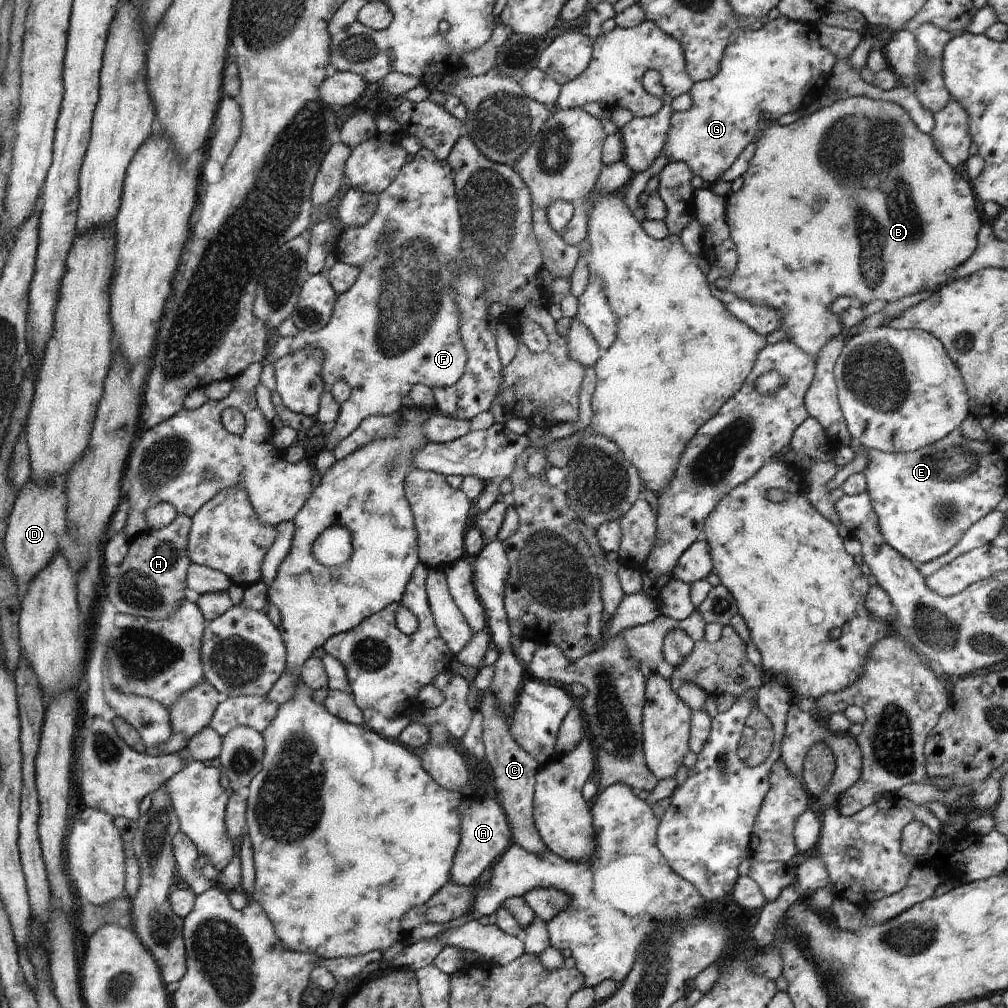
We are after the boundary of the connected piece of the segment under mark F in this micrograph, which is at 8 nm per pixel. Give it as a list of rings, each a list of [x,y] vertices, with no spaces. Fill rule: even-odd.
[[[422,147],[415,155],[411,162],[406,163],[398,173],[398,176],[390,183],[390,186],[386,187],[379,196],[377,202],[377,209],[372,215],[370,220],[367,220],[362,226],[346,228],[341,232],[339,236],[337,246],[334,250],[334,255],[341,263],[348,263],[355,267],[360,267],[360,274],[356,277],[355,283],[343,293],[340,293],[336,297],[334,303],[333,315],[330,322],[326,324],[324,328],[314,331],[298,331],[293,337],[281,337],[278,336],[274,350],[272,350],[273,356],[269,359],[272,360],[282,358],[284,355],[295,353],[296,351],[318,350],[323,360],[321,376],[326,379],[326,382],[336,382],[344,380],[350,385],[351,395],[350,398],[343,403],[340,403],[340,412],[338,418],[335,420],[336,426],[330,432],[328,436],[328,444],[325,448],[334,448],[343,438],[350,436],[354,432],[360,423],[371,416],[376,415],[394,415],[399,414],[403,406],[403,396],[409,394],[409,390],[412,385],[425,384],[432,387],[449,387],[455,385],[465,371],[467,354],[462,344],[459,328],[460,311],[457,309],[455,299],[451,295],[451,280],[457,273],[457,264],[459,258],[462,256],[461,244],[463,242],[463,230],[462,221],[460,218],[460,211],[458,206],[458,199],[456,198],[454,177],[452,167],[448,164],[447,160],[440,160],[433,152],[430,152],[426,147]],[[386,223],[394,223],[395,228],[390,235],[385,234]],[[388,237],[389,240],[384,243],[383,240]]]

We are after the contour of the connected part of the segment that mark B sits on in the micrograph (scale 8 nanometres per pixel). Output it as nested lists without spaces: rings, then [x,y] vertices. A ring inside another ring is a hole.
[[[848,97],[826,107],[822,107],[818,109],[815,113],[806,115],[804,117],[800,117],[795,122],[782,126],[776,121],[769,122],[763,127],[763,130],[760,132],[759,136],[755,140],[756,150],[752,160],[750,161],[750,165],[746,172],[741,176],[743,180],[742,188],[734,194],[728,194],[726,202],[726,212],[725,219],[726,224],[729,226],[729,231],[731,234],[731,239],[734,241],[736,245],[736,252],[738,254],[738,262],[736,268],[734,268],[733,273],[730,276],[719,278],[715,283],[716,286],[725,293],[732,293],[734,296],[740,298],[740,300],[748,301],[751,305],[760,305],[763,307],[770,307],[771,309],[775,309],[779,312],[779,317],[781,318],[781,322],[779,324],[779,328],[782,333],[786,334],[787,338],[792,341],[796,346],[799,346],[804,352],[807,352],[814,360],[816,355],[820,352],[820,349],[823,346],[826,346],[829,341],[833,337],[837,337],[842,329],[842,320],[838,316],[838,313],[832,312],[831,304],[840,297],[850,297],[853,299],[857,299],[861,305],[865,306],[872,300],[886,300],[888,303],[895,303],[899,301],[901,298],[909,297],[915,295],[916,293],[922,291],[928,291],[933,293],[938,289],[942,288],[944,285],[951,283],[953,280],[950,279],[955,274],[955,270],[959,268],[959,266],[966,262],[971,256],[972,253],[976,250],[978,246],[978,233],[982,224],[982,216],[978,212],[978,208],[976,208],[976,196],[973,191],[972,182],[970,182],[966,177],[962,175],[961,172],[957,172],[953,166],[950,166],[940,153],[935,149],[933,145],[933,140],[929,134],[924,134],[915,124],[912,122],[912,118],[906,110],[904,110],[901,106],[897,104],[888,102],[888,101],[875,101],[866,97]],[[864,216],[868,216],[870,218],[870,226],[872,226],[872,230],[874,230],[874,242],[872,242],[872,236],[870,236],[870,242],[868,240],[864,240]]]

